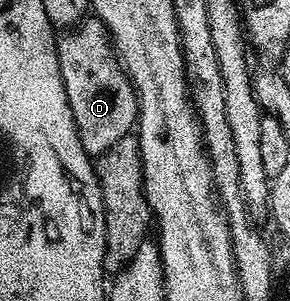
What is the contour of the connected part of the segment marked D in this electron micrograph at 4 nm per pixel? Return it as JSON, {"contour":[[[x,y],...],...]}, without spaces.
{"contour":[[[88,16],[78,26],[68,29],[67,34],[56,41],[59,67],[61,68],[61,80],[65,84],[65,96],[69,96],[69,108],[73,112],[73,120],[79,129],[81,144],[85,152],[92,156],[103,154],[117,140],[121,140],[127,134],[136,129],[139,121],[139,98],[135,94],[135,86],[131,83],[122,64],[119,63],[119,55],[111,44],[111,35],[107,33],[107,25],[101,19]]]}

